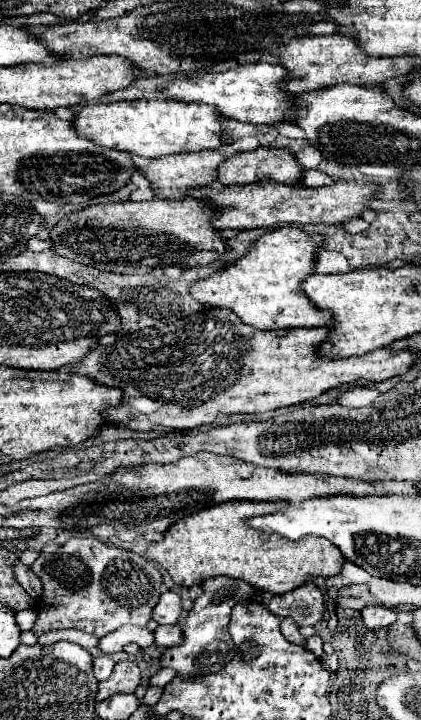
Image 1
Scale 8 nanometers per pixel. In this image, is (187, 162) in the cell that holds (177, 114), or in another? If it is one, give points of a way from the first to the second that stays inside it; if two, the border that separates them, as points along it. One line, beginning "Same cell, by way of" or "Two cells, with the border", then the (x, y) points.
Two cells, with the border (151, 160), (157, 157), (174, 155), (184, 152), (199, 152), (207, 149), (219, 150)

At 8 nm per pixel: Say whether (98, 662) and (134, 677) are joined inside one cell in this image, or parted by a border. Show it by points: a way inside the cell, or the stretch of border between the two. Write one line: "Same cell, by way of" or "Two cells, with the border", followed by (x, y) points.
Two cells, with the border (98, 682), (103, 682), (109, 679), (109, 677), (113, 674), (113, 669), (115, 668), (116, 663)

